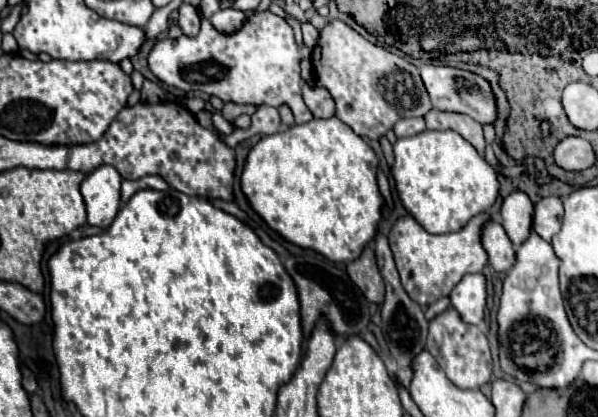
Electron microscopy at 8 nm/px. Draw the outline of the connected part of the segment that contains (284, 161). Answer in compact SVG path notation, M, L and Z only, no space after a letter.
M338 117L312 119L276 135L266 135L250 149L242 171L242 191L268 227L278 231L286 241L312 249L334 263L348 263L358 259L364 247L378 235L384 211L384 199L378 191L376 177L378 167L380 159L376 151L344 121Z

